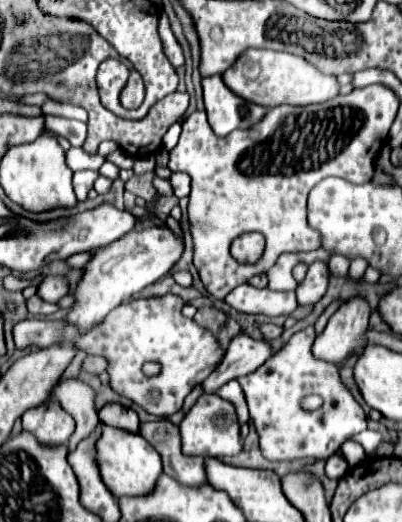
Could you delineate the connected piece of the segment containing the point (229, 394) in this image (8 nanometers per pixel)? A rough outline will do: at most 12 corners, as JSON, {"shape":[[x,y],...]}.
{"shape":[[237,380],[215,393],[235,406],[240,425],[249,422],[248,407]]}

